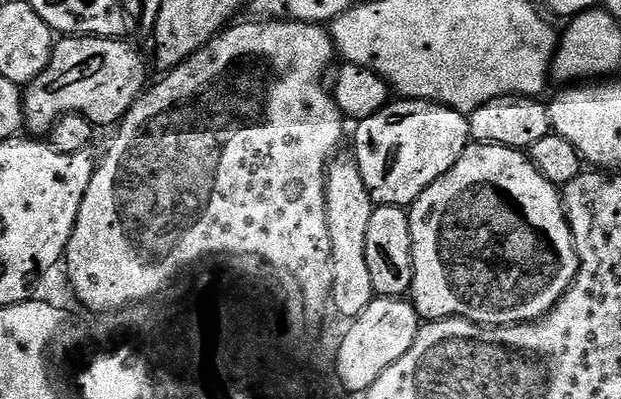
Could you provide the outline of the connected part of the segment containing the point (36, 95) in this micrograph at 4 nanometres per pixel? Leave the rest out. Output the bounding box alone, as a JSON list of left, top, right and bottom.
[23,37,149,136]

